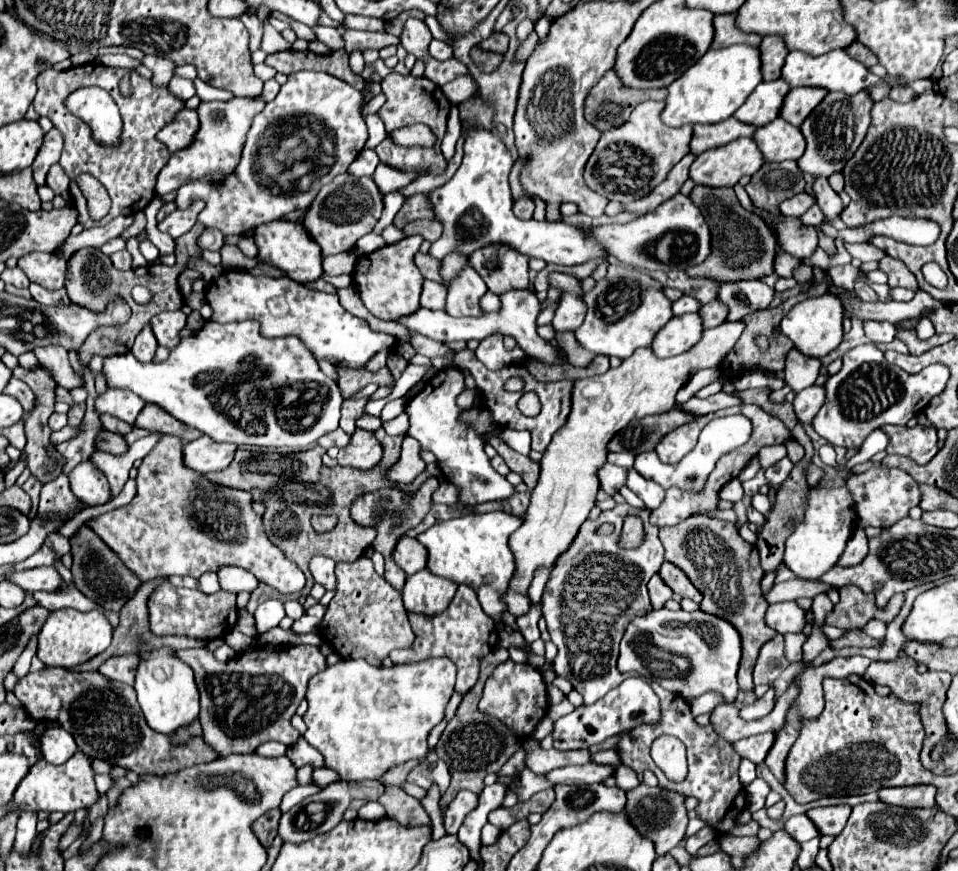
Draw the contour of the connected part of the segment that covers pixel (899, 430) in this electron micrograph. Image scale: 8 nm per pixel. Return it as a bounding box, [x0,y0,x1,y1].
[883,426,937,464]

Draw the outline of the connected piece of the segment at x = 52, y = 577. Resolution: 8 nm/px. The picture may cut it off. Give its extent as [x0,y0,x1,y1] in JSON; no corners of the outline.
[3,568,63,592]

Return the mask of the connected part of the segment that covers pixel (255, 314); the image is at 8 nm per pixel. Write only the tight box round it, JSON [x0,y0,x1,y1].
[207,270,395,366]

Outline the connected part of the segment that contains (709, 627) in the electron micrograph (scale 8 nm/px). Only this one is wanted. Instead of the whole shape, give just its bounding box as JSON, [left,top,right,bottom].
[619,610,741,702]

